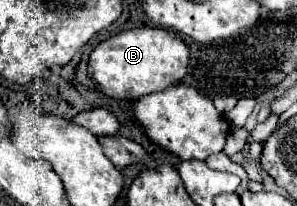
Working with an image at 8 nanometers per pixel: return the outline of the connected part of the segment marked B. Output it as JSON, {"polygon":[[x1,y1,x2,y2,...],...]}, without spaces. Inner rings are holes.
{"polygon":[[134,28,120,32,102,44,98,44,88,62,88,74,96,82,98,90,110,98,140,98,150,92,164,90,178,84,184,78,190,62,190,50,186,42,164,28]]}

